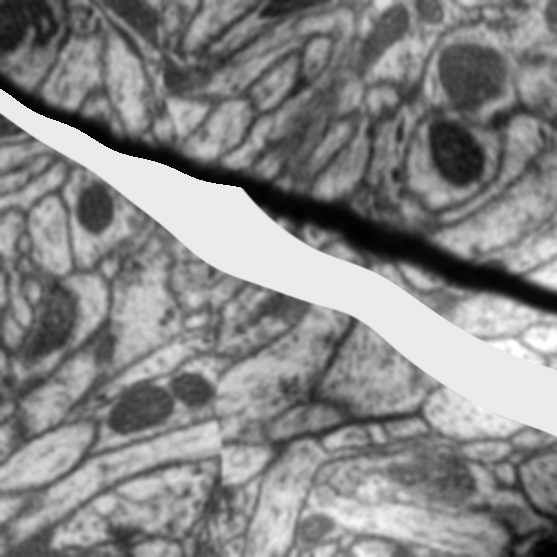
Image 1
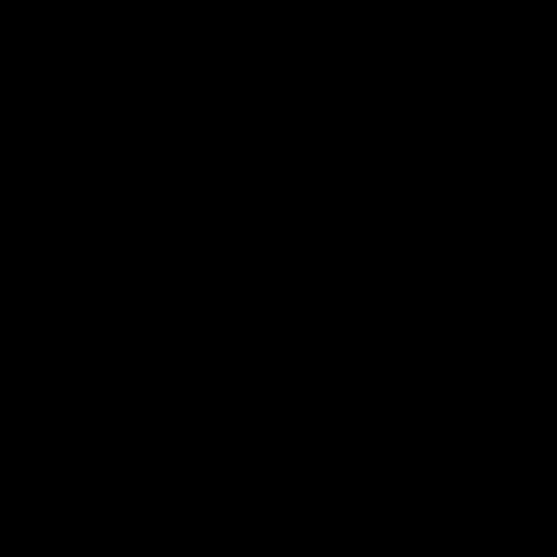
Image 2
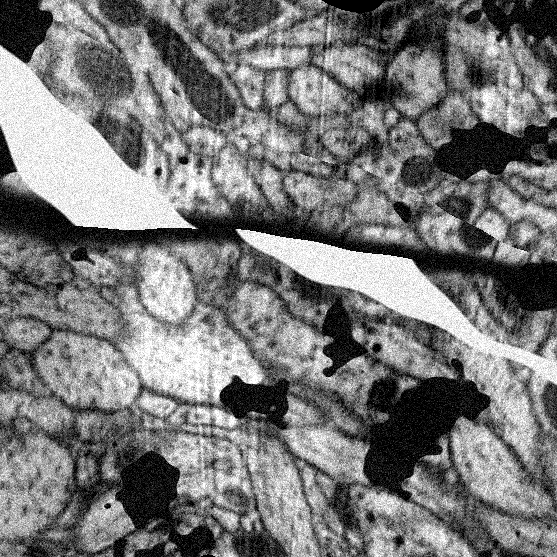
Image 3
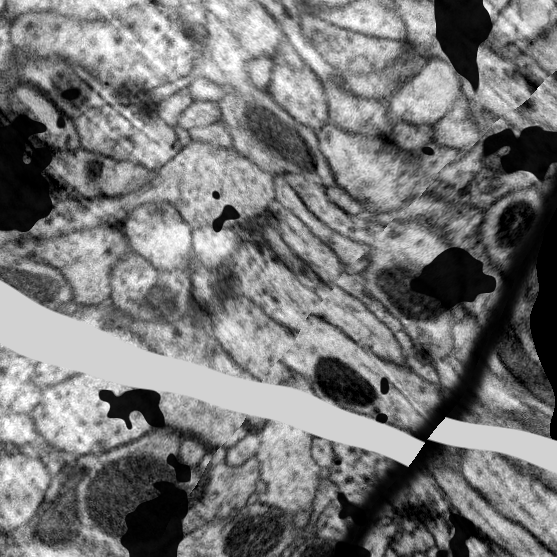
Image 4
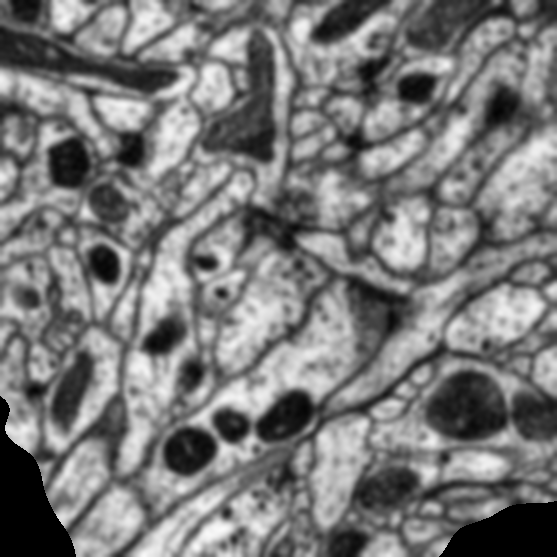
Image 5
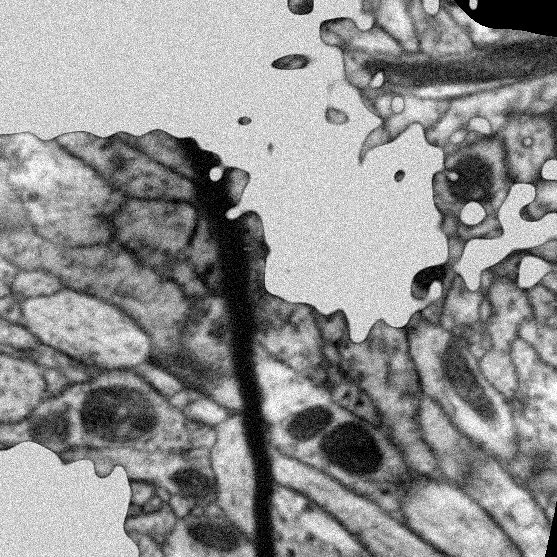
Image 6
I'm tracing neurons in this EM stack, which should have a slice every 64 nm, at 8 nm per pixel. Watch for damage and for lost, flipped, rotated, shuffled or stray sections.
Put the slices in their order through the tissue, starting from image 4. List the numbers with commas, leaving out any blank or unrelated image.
4, 5, 6, 1, 3

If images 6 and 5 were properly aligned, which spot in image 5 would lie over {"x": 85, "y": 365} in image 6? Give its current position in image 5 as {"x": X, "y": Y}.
{"x": 495, "y": 354}

